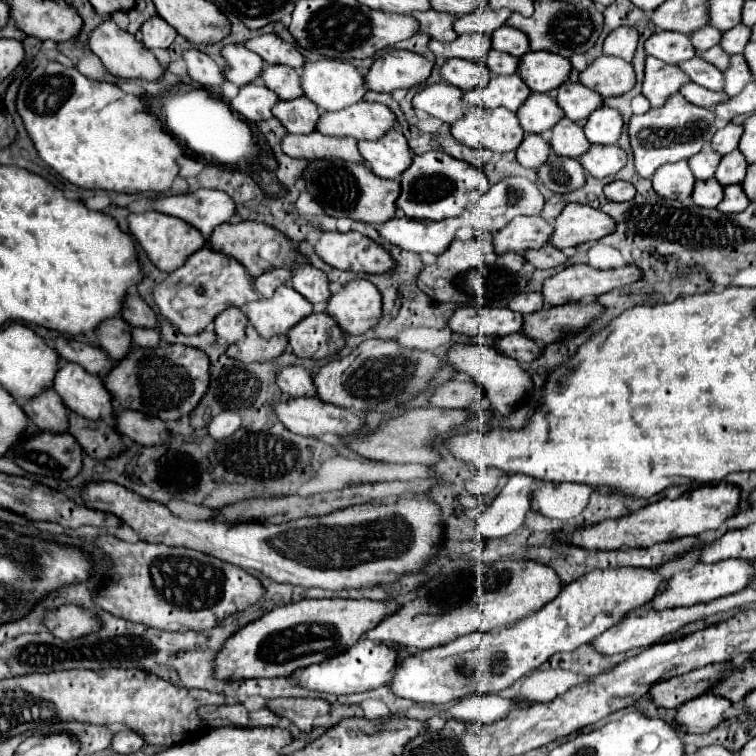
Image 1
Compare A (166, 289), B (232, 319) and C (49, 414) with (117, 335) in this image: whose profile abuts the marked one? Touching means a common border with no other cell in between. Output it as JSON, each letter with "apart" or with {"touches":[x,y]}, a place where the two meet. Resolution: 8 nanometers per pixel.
{"A":"apart","B":"apart","C":"apart"}

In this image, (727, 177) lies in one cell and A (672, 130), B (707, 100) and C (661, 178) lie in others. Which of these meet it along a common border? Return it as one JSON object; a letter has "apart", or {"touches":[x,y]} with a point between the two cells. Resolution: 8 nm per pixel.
{"A":"apart","B":"apart","C":"apart"}

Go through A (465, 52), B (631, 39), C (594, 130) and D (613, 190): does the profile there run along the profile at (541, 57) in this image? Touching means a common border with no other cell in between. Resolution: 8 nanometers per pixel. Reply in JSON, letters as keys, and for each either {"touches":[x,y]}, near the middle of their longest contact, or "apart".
{"A":"apart","B":"apart","C":"apart","D":"apart"}

